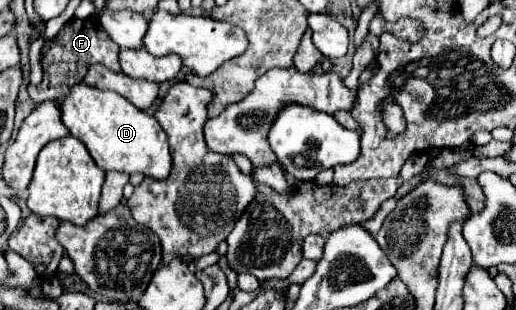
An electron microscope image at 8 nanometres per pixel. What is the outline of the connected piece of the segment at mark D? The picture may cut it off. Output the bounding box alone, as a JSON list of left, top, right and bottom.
[59,83,171,179]

